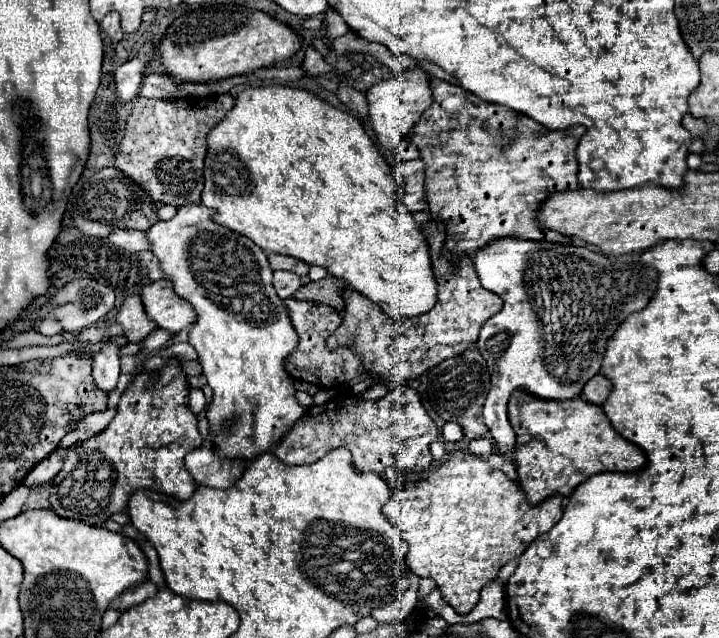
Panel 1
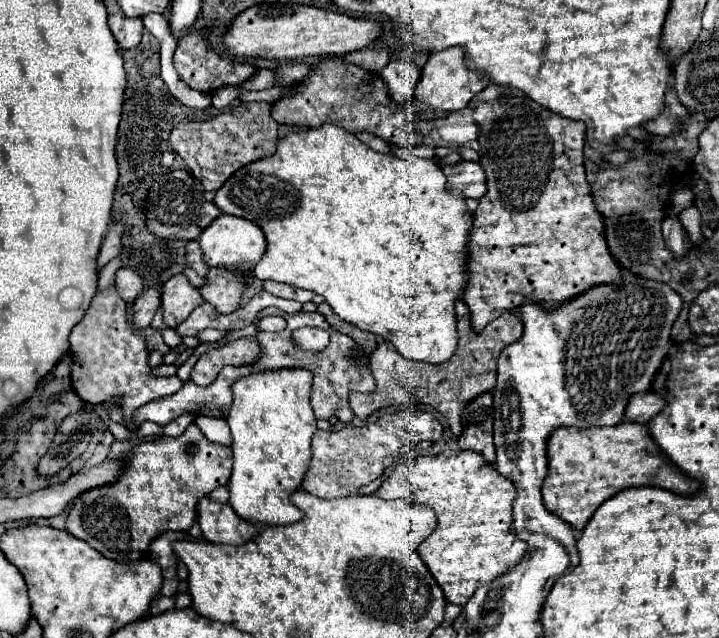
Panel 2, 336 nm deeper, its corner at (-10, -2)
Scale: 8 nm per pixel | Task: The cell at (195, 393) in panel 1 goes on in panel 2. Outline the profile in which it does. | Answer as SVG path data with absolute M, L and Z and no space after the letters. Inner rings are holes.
M110 287L108 291L100 291L92 299L92 305L88 307L82 321L70 333L70 355L72 355L72 361L74 361L72 375L70 375L72 387L80 395L80 399L86 401L86 403L100 403L108 397L120 395L122 397L122 407L124 407L124 423L126 423L130 419L130 415L140 405L144 405L148 401L154 401L154 399L160 399L160 397L166 397L166 395L174 395L182 387L180 377L154 377L154 375L150 375L149 354L150 351L147 347L144 347L144 337L134 333L132 327L128 325L128 321L126 321L126 303L120 299L116 289Z

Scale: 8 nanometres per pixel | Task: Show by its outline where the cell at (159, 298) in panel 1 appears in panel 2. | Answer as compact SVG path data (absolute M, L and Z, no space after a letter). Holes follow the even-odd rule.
M210 269L206 275L206 283L200 287L200 295L206 303L214 305L220 313L232 313L238 309L240 297L244 293L250 277L232 275L228 269Z

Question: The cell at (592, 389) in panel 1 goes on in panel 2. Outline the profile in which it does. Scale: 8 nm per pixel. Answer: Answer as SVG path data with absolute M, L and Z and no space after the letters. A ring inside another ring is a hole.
M652 391L646 393L636 393L628 401L628 407L624 411L624 421L634 421L634 423L648 423L652 415L656 415L664 407L664 401L654 395Z

